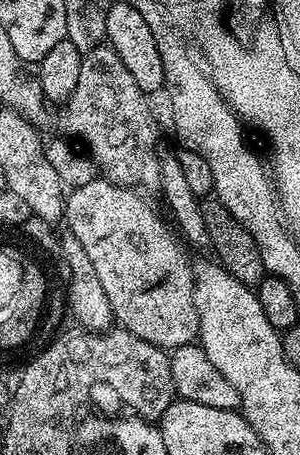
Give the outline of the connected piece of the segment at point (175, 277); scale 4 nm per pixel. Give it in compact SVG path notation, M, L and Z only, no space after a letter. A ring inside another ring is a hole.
M96 176L89 184L81 184L81 188L71 190L66 195L65 226L81 240L86 255L93 263L109 298L114 321L122 329L133 332L133 336L141 336L141 340L149 340L149 344L170 352L178 346L192 345L199 336L195 271L192 263L187 263L187 254L179 247L180 239L168 219L163 219L158 208L143 194L146 193L129 186L118 186L102 176Z

